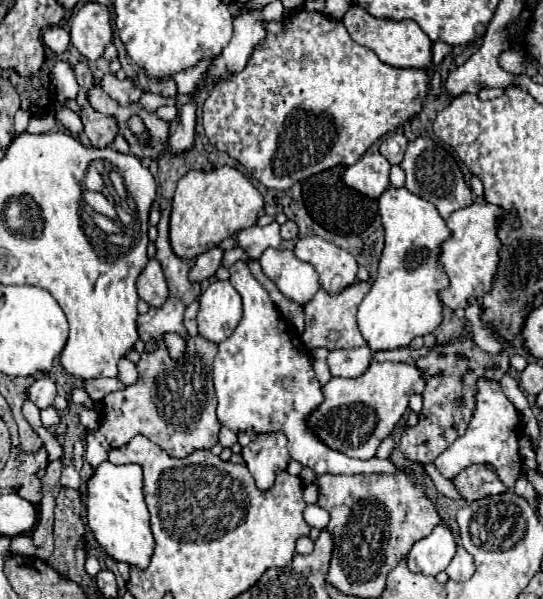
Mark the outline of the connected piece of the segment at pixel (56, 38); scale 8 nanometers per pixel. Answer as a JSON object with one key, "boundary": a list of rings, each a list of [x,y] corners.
{"boundary":[[[51,26],[43,32],[43,44],[49,46],[55,54],[61,54],[69,46],[69,32],[65,32],[61,26]]]}

